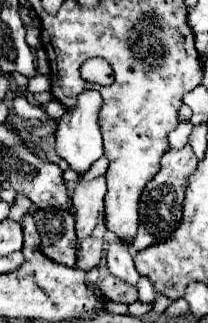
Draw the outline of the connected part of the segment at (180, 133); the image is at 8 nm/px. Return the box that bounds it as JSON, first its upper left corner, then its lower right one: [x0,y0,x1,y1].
[168,122,192,148]

